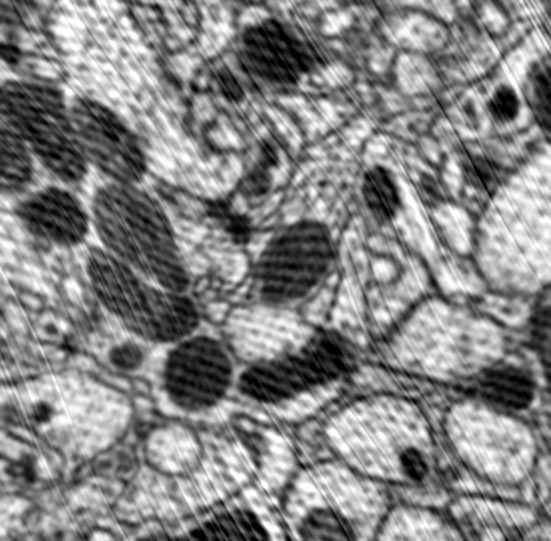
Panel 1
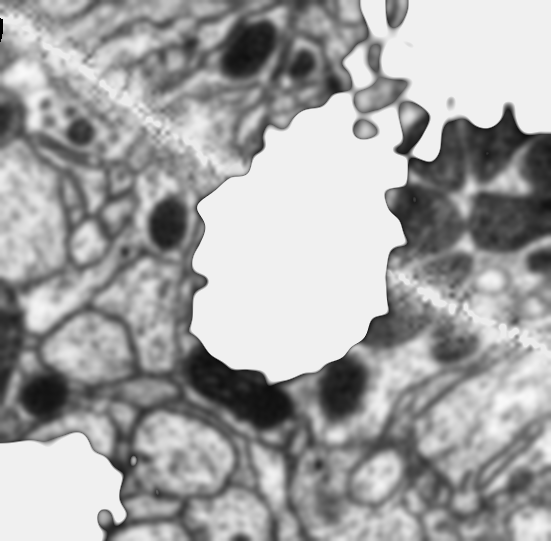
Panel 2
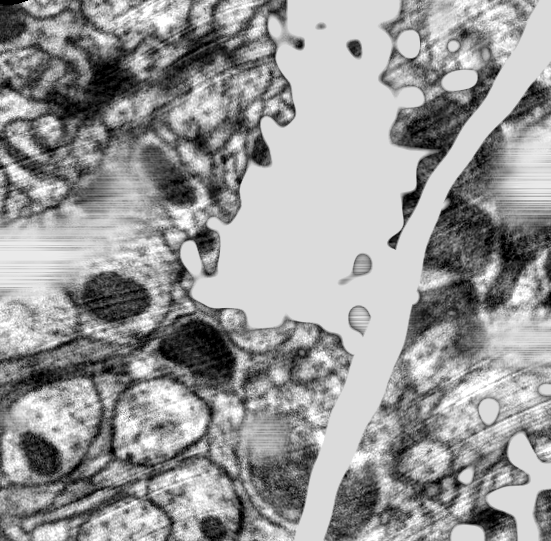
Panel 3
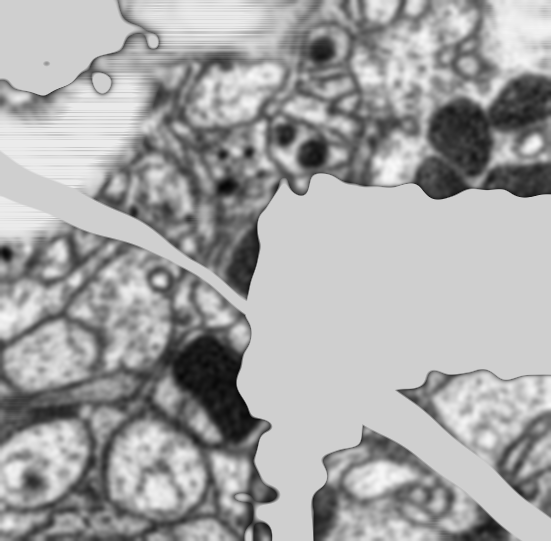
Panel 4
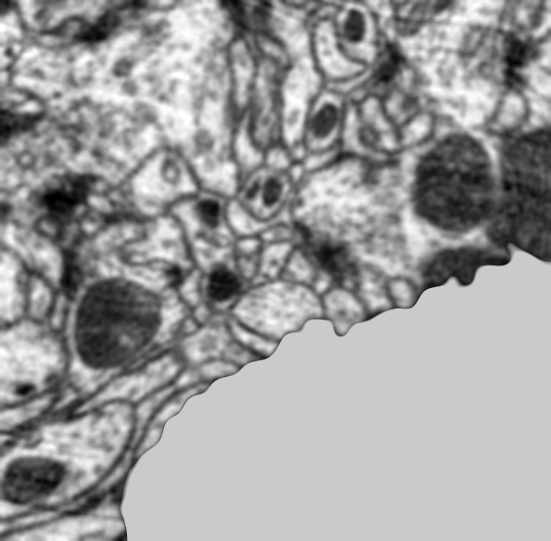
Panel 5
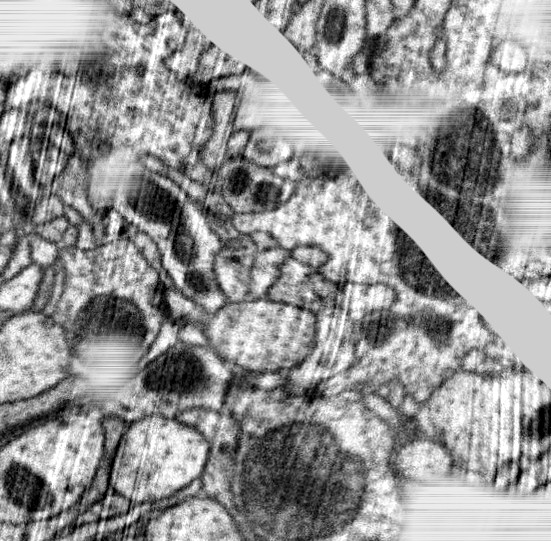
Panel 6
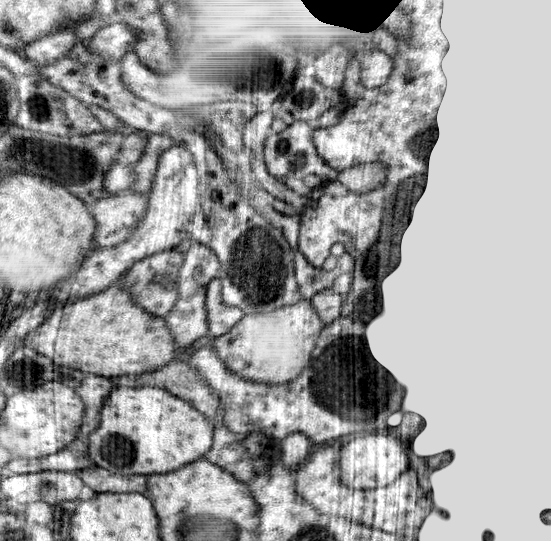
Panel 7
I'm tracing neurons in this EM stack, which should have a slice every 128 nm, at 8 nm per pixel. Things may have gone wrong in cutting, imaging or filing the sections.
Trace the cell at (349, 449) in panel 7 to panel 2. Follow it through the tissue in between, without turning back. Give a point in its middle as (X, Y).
(376, 479)

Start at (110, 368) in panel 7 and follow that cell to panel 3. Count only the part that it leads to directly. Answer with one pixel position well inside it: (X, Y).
(36, 316)

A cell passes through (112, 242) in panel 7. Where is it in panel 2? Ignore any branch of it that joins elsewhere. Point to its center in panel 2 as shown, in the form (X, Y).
(91, 240)

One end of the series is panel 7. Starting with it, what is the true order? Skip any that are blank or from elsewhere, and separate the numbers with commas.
7, 1, 2, 4, 3, 6, 5

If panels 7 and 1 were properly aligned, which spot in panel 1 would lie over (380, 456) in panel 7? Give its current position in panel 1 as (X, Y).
(174, 447)

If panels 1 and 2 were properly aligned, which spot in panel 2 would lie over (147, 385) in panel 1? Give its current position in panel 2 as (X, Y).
(402, 396)

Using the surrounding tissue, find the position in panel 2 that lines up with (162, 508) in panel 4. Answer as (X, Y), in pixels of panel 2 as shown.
(200, 485)

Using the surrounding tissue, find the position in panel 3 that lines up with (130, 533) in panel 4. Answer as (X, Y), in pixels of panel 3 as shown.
(131, 482)

